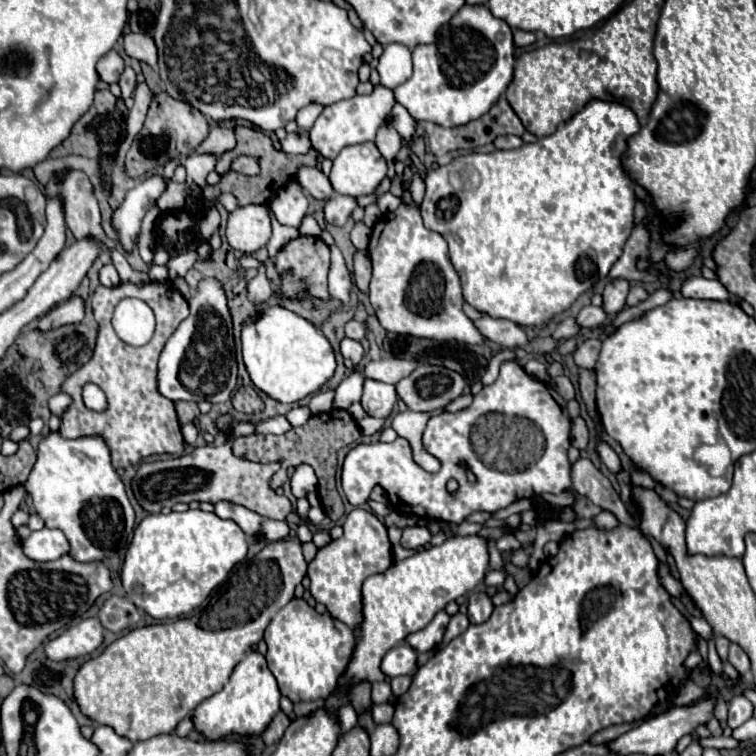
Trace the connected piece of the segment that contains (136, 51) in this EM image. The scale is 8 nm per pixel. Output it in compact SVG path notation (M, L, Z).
M125 33L125 51L127 55L145 61L153 69L157 69L157 47L151 35L145 33Z

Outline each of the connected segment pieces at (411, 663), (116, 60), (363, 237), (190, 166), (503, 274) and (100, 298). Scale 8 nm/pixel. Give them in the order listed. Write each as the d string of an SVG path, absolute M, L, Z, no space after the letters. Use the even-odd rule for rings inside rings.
M407 643L393 647L381 661L381 671L387 677L413 675L415 669L417 669L417 653L413 647L407 647Z
M109 51L107 55L103 55L97 63L97 71L99 71L99 77L105 81L105 83L115 83L119 79L119 75L123 73L125 69L125 61L121 59L121 55L117 51Z
M357 221L353 225L353 229L351 229L351 241L353 241L353 245L355 245L357 251L367 251L369 235L371 235L371 229L363 221Z
M191 153L185 159L185 169L187 169L187 185L195 191L205 189L205 177L215 171L217 165L217 155L215 153Z
M591 99L587 105L583 105L569 121L565 121L553 135L541 137L535 143L529 145L521 145L519 149L511 149L511 151L491 151L491 153L471 153L465 157L457 157L453 159L449 165L455 167L455 177L459 177L457 185L449 183L449 165L439 167L435 171L429 171L425 177L425 197L421 203L421 215L425 221L425 227L437 231L439 235L445 237L445 241L449 243L449 257L451 263L455 267L455 271L459 273L461 281L463 281L463 297L469 305L473 305L479 311L485 311L491 317L497 319L509 319L517 325L545 325L547 321L551 321L551 317L563 313L565 309L569 309L573 305L573 301L589 291L599 279L607 277L609 269L615 265L615 261L621 257L625 241L629 239L633 227L635 227L635 215L633 215L633 207L635 207L635 191L633 191L633 181L631 175L627 175L625 167L623 167L623 155L627 153L627 139L631 135L635 135L639 131L639 121L637 115L621 103L611 103L611 101L601 101L601 99ZM473 167L479 173L479 185L473 187Z
M147 283L147 285L119 285L119 287L103 287L99 285L93 293L93 313L99 323L99 337L97 347L89 363L85 363L81 369L77 369L71 377L65 379L63 391L73 397L73 403L67 407L67 411L61 417L61 429L59 433L65 439L79 439L83 435L99 435L109 451L111 461L115 469L125 469L129 465L139 463L143 457L149 455L181 455L185 449L185 441L181 435L181 425L175 415L173 401L165 399L157 391L157 359L161 349L165 347L165 341L173 335L175 327L189 315L187 301L179 295L179 291L173 287L173 283ZM125 297L139 297L143 299L155 313L157 329L153 339L145 347L131 347L123 343L115 329L111 327L111 317L117 307L117 303ZM87 383L99 385L107 395L107 411L95 413L89 411L83 405L81 391Z

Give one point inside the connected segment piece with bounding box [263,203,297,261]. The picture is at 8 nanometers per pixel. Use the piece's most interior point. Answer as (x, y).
(281, 233)

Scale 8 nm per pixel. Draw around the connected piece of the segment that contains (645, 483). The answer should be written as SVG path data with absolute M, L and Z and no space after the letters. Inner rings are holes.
M640 469L631 472L631 483L646 489L654 489L657 485L657 482L649 474Z

